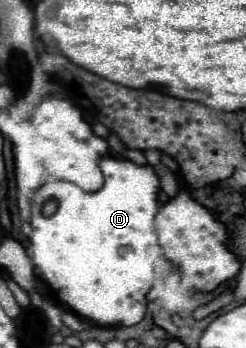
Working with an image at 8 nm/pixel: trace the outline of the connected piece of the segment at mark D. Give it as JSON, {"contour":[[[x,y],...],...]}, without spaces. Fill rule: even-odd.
{"contour":[[[105,157],[101,161],[101,171],[105,175],[105,185],[97,193],[87,193],[81,187],[67,181],[47,181],[33,195],[31,203],[31,259],[35,267],[41,271],[45,281],[57,289],[71,311],[81,317],[93,319],[99,325],[135,325],[143,319],[147,307],[147,291],[153,285],[155,277],[155,259],[159,255],[157,233],[153,225],[153,217],[159,209],[157,193],[159,193],[159,177],[153,167],[139,167],[129,159]],[[57,197],[57,213],[51,217],[41,215],[41,207],[47,199]]]}

